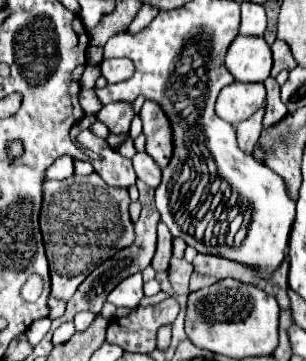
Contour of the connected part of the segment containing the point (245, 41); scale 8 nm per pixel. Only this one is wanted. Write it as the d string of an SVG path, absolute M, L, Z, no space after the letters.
M236 36L226 52L226 68L238 82L264 82L272 70L272 50L262 36Z

